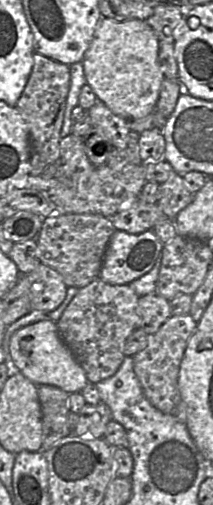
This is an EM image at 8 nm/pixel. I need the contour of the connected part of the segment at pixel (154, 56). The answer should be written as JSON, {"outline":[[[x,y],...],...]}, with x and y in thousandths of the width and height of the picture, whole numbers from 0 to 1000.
{"outline":[[[479,34],[385,125],[404,164],[455,200],[601,238],[662,236],[732,216],[770,149],[742,125],[746,77],[714,53],[657,38],[554,42]]]}

